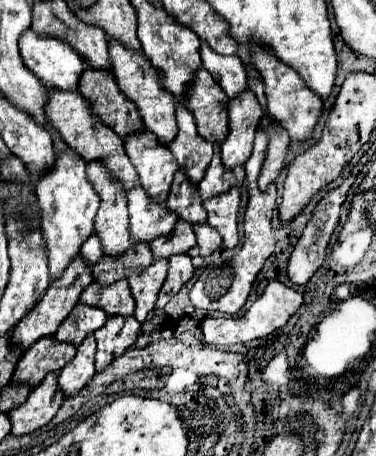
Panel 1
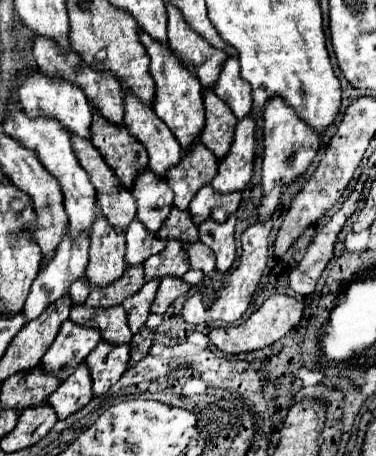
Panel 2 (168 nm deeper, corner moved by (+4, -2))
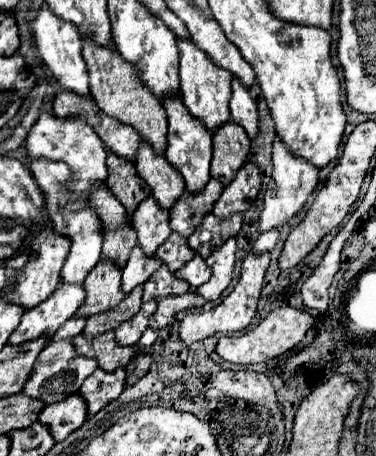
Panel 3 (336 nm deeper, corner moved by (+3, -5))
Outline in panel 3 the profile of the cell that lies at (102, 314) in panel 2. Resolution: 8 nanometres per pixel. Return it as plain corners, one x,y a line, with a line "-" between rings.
107,332
93,340
87,340
83,334
75,336
73,340
75,352
79,356
87,356
97,360
99,368
105,372
115,372
117,368
125,368
133,358
133,348
115,344
115,334

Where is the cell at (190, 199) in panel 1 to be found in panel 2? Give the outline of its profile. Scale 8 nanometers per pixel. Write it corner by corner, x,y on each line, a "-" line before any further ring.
172,207
168,221
162,223
156,233
160,239
180,239
180,241
198,241
198,225
194,223
188,209

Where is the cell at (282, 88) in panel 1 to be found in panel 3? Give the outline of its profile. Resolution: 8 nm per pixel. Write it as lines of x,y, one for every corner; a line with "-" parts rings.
275,138
275,142
273,142
273,188
265,194
265,200
263,200
265,208
261,210
261,216
259,216
259,232
281,228
293,216
297,216
301,212
301,208
305,206
309,194
315,190
317,182
319,182
317,168
301,162
299,156
295,158
293,154
289,154
287,148
281,144
281,140

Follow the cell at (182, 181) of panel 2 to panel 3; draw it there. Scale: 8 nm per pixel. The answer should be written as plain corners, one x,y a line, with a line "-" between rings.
209,180
205,190
197,196
185,192
181,200
177,200
177,204
169,210
171,230
187,240
201,226
201,220
213,210
213,204
219,200
221,192
223,184
217,180

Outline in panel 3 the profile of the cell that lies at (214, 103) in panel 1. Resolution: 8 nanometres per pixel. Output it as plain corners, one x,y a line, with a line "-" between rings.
227,122
223,128
213,134
213,160
211,176
227,186
241,166
249,160
251,140
245,136
245,130
235,122

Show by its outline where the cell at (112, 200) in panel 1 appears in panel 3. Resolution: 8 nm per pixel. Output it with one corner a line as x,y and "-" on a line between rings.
99,262
85,278
85,302
77,310
77,318
89,318
115,308
125,294
121,292
121,270
113,262

